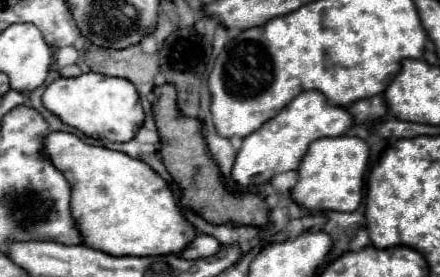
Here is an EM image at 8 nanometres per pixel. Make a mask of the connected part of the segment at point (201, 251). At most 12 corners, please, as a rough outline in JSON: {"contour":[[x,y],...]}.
{"contour":[[199,233],[181,253],[185,259],[211,257],[221,249],[215,237]]}

